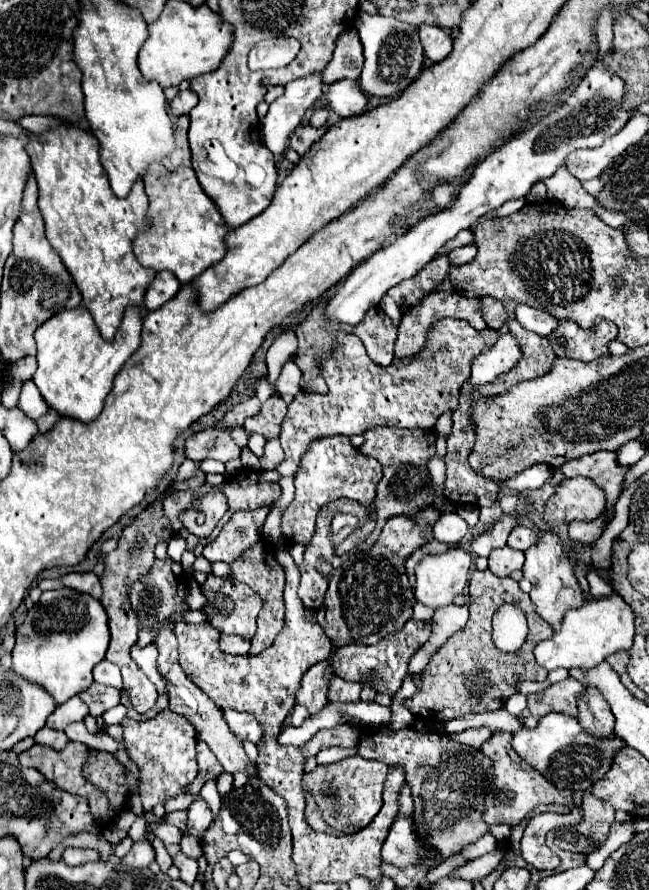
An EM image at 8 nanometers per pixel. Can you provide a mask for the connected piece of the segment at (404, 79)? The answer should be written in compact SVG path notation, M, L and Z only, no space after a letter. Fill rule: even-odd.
M360 12L356 16L356 28L360 32L366 58L362 66L360 88L372 98L396 98L406 90L408 84L412 84L420 76L426 62L424 48L418 38L418 28L406 22L398 22L396 18L386 18L380 14L370 16L366 12Z

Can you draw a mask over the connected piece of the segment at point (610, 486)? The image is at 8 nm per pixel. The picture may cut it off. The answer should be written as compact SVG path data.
M606 450L570 460L562 466L562 472L566 474L566 478L590 476L600 488L604 488L606 500L608 500L606 502L606 524L610 524L610 520L614 518L614 504L624 488L624 478L628 470L630 466L618 464L616 452L606 452Z

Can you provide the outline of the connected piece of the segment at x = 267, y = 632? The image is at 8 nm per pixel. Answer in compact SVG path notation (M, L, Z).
M266 540L264 542L258 542L256 546L248 548L236 562L230 564L230 576L248 584L264 602L264 608L260 610L258 614L258 630L254 634L254 638L250 640L250 654L256 656L260 654L262 650L266 650L276 634L282 630L284 626L284 584L286 584L286 576L284 576L284 568L276 562L276 556L274 556L274 550L270 546L266 546Z

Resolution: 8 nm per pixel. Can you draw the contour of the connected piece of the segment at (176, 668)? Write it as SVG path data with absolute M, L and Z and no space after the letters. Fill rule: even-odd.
M166 624L154 638L154 644L160 652L158 656L158 670L160 674L168 680L168 696L170 696L170 710L176 710L176 714L182 714L184 718L188 718L194 726L196 726L196 732L198 732L198 738L204 740L210 750L216 754L216 758L220 760L220 764L224 766L226 772L234 774L238 770L248 770L250 776L256 776L256 770L250 768L252 766L252 760L248 760L244 748L242 748L242 742L236 738L236 734L232 734L232 730L228 730L228 722L224 722L224 716L222 716L222 710L216 708L216 704L206 696L202 694L200 688L194 686L194 682L190 682L186 678L186 674L182 672L180 664L178 664L178 642L172 634L172 624Z

